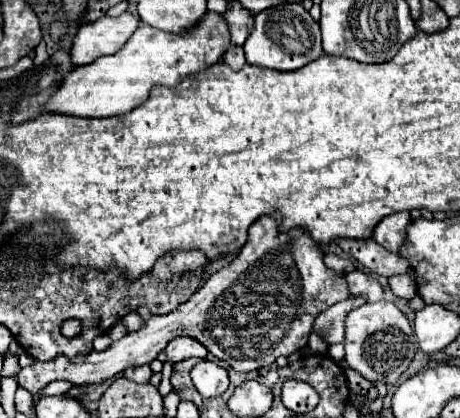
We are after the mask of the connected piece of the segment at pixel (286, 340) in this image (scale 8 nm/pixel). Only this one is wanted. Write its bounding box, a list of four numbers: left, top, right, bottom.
[17,216,347,394]

